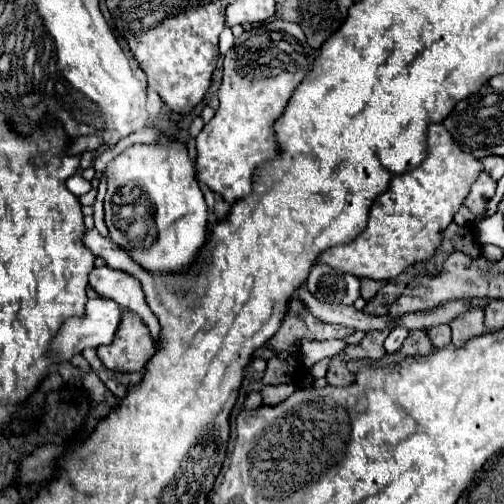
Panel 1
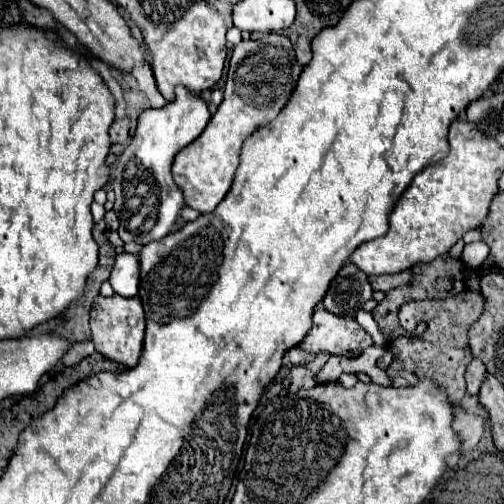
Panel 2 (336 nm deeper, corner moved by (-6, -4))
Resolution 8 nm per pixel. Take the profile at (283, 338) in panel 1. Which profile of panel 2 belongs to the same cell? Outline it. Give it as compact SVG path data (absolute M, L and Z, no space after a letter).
M321 304L313 314L313 328L299 344L309 352L329 352L345 358L357 358L371 346L369 334L357 324L355 318L339 318L327 312Z

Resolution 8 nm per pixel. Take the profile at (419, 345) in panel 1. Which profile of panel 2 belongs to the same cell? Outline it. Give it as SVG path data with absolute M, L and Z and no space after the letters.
M461 292L457 296L449 296L445 300L425 300L423 320L427 322L427 330L419 338L397 338L391 342L391 352L395 354L393 364L385 370L391 378L393 386L409 386L417 382L419 376L435 378L441 386L447 388L447 394L453 402L459 402L465 396L465 368L471 362L471 354L467 350L467 330L483 312L483 296L479 292Z

